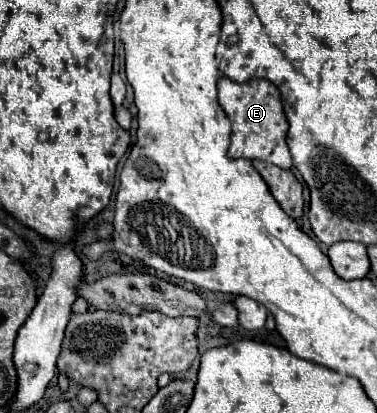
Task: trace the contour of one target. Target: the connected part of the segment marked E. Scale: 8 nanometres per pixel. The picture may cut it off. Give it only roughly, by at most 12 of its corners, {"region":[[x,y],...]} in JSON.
{"region":[[217,80],[229,158],[291,168],[281,94],[267,80]]}

